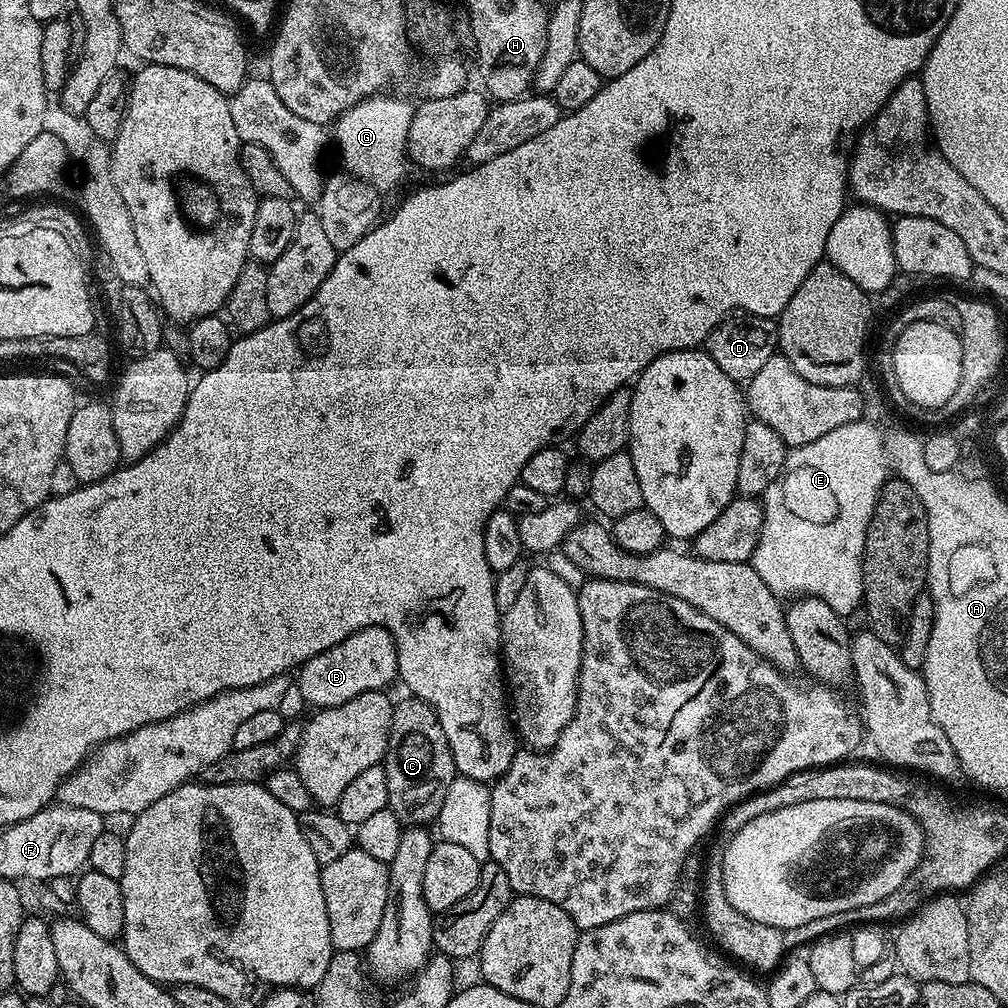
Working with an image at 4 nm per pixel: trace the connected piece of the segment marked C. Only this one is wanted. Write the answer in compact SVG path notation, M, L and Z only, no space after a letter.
M407 699L393 707L388 755L382 761L386 770L388 807L401 825L428 826L439 817L442 802L446 802L446 790L450 790L458 773L438 714L434 714L425 700Z

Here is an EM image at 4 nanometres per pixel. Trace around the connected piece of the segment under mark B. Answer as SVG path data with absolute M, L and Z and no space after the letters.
M376 624L350 634L338 646L310 658L300 665L300 696L313 709L342 706L350 698L358 698L363 692L378 692L387 689L392 679L397 679L400 663L396 657L396 643L392 635Z

